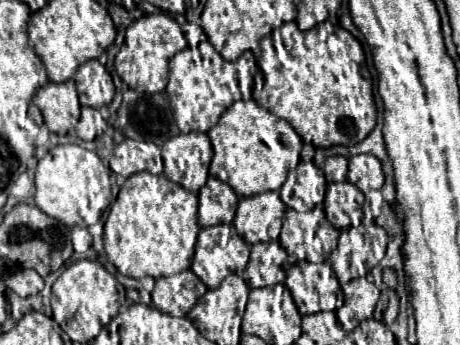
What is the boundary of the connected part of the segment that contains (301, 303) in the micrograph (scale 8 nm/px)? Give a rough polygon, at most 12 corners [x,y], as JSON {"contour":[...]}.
{"contour":[[299,261],[285,286],[297,310],[334,311],[344,301],[328,262]]}

